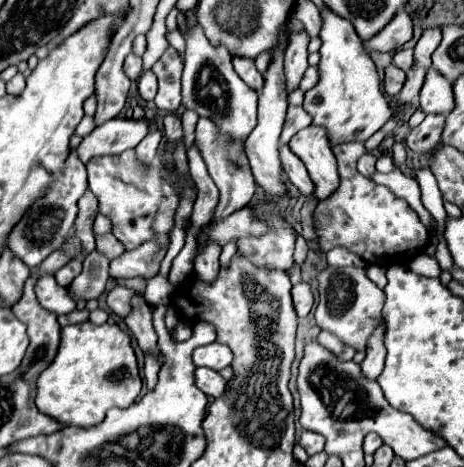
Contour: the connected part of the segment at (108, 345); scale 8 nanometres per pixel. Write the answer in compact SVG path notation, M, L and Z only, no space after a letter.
M83 322L83 324L71 324L61 328L61 346L51 362L51 368L41 372L37 380L37 398L35 404L37 408L59 420L61 424L67 426L95 426L105 418L105 412L113 406L117 408L127 408L135 402L135 398L141 392L141 378L139 378L139 368L137 368L137 358L131 348L131 338L117 326L117 324L93 324L93 322Z

